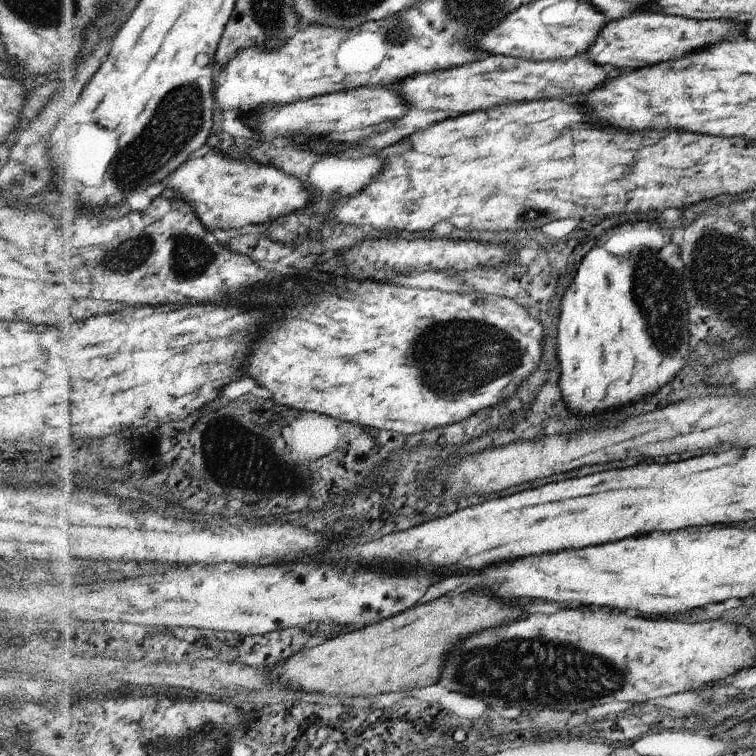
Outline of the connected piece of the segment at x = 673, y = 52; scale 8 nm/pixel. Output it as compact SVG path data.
M636 12L630 17L610 21L597 36L596 43L582 55L589 56L596 64L613 71L644 68L664 60L678 60L703 48L734 41L751 34L750 19L702 19L696 20L680 15L658 12Z

